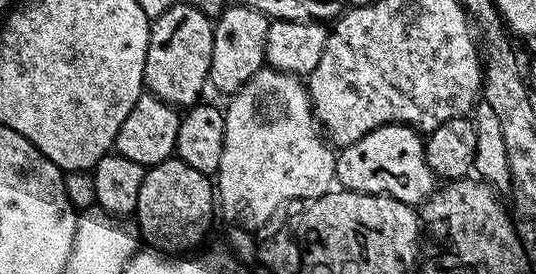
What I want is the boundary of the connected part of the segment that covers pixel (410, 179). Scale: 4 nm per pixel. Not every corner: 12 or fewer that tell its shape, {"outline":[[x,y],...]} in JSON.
{"outline":[[408,125],[344,145],[344,190],[412,207],[435,192],[424,138]]}

